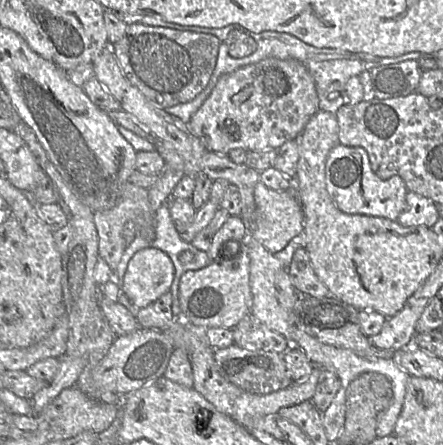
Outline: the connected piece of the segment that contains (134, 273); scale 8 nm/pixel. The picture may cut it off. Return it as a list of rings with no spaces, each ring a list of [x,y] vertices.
[[[144,248],[130,259],[121,291],[137,308],[144,308],[170,290],[174,276],[175,267],[168,254]]]

